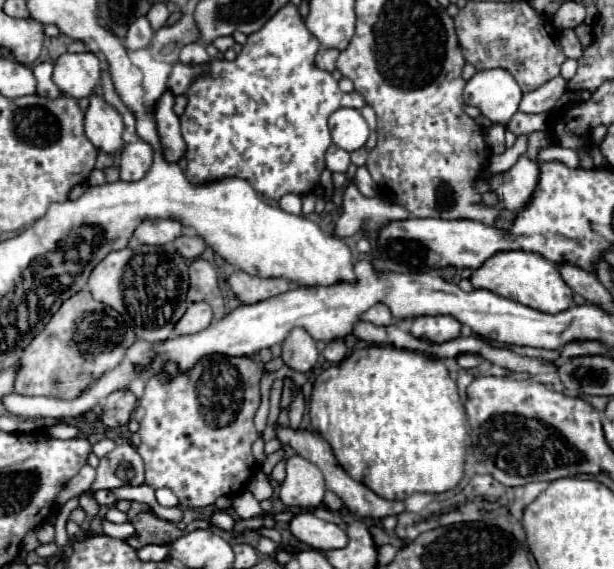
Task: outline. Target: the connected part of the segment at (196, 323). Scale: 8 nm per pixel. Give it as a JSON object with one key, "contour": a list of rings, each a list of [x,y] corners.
{"contour":[[[196,302],[196,304],[190,304],[186,314],[176,322],[174,332],[180,336],[196,334],[208,328],[210,322],[212,322],[212,308],[206,302]]]}

